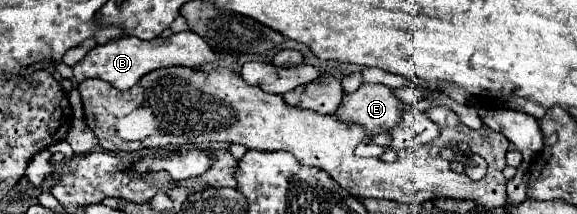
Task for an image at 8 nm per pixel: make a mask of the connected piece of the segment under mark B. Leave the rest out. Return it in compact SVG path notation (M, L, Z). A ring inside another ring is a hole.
M179 32L169 38L153 38L153 40L139 40L133 36L119 38L115 42L109 42L105 46L95 46L77 66L73 66L75 80L83 82L87 78L99 78L109 84L113 84L119 90L129 90L139 82L141 76L169 66L187 66L187 68L199 68L201 64L217 62L217 54L209 48L209 44L195 32Z

